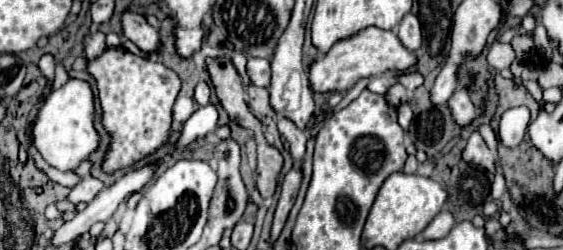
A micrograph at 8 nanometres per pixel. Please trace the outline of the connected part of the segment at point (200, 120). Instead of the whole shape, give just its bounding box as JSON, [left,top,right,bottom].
[173,102,217,150]

